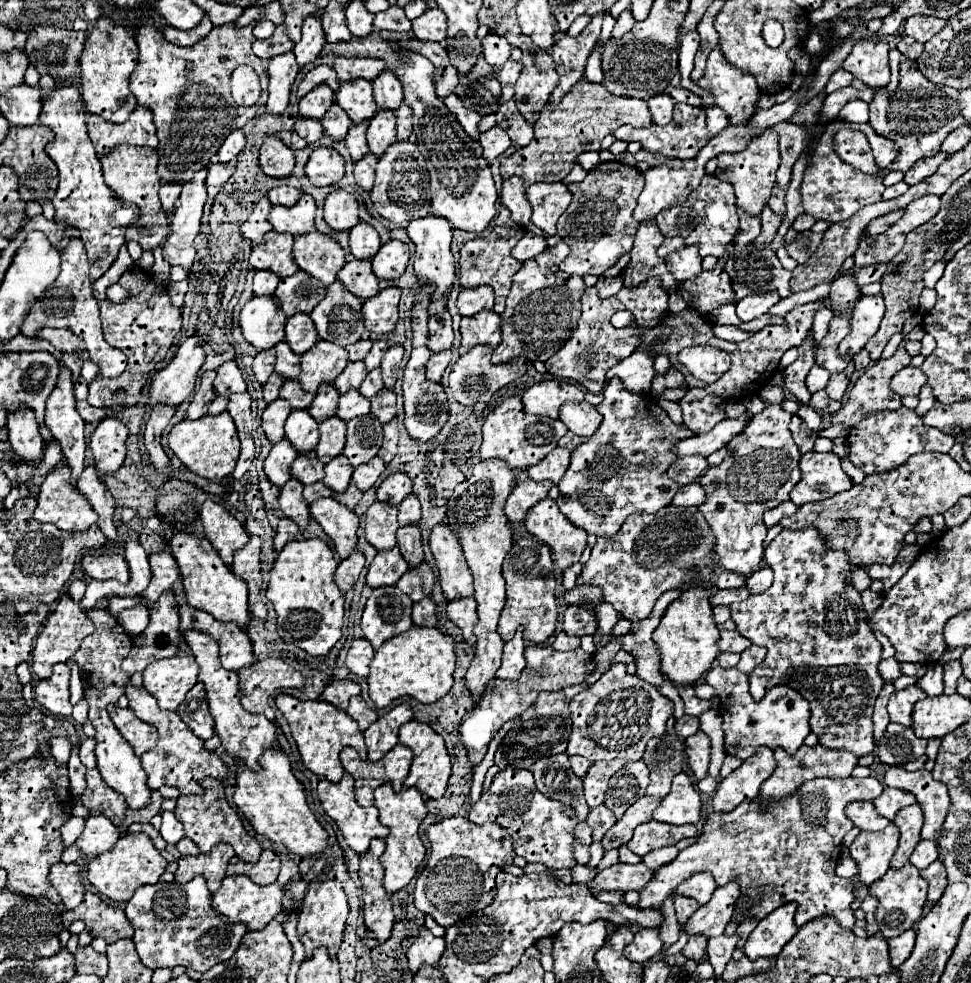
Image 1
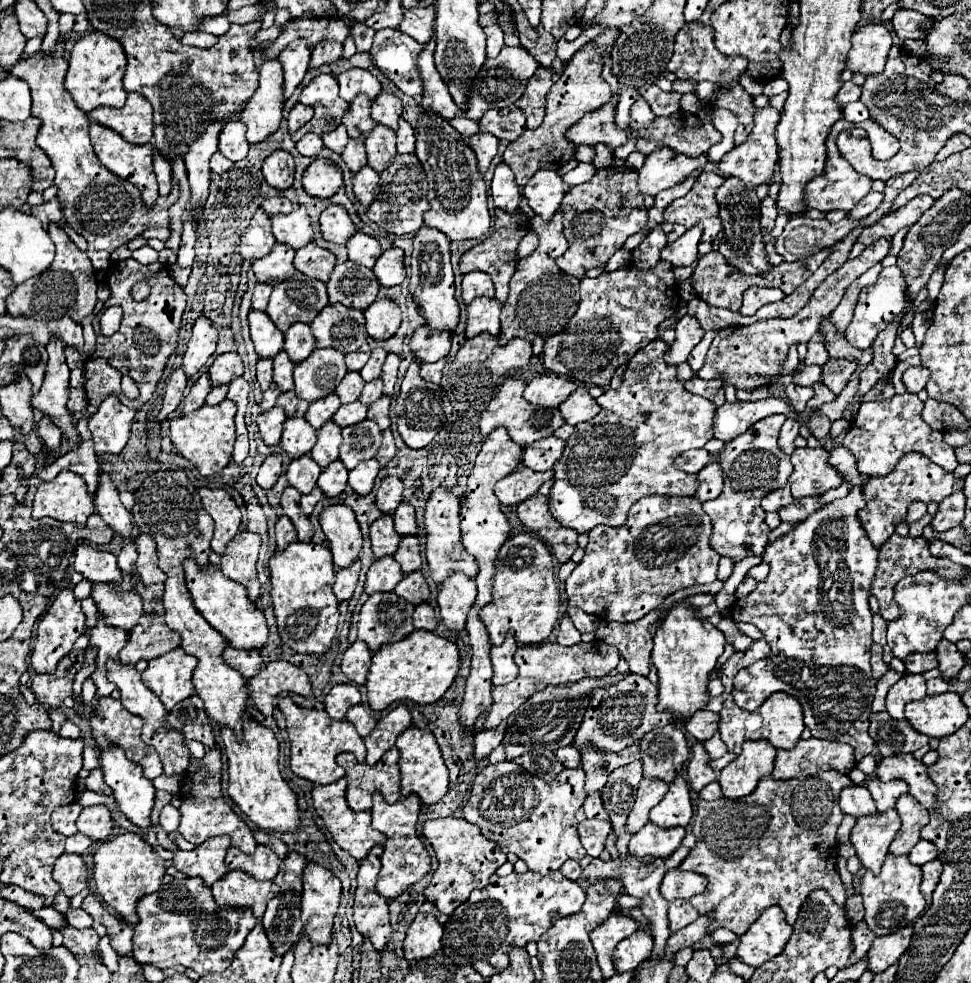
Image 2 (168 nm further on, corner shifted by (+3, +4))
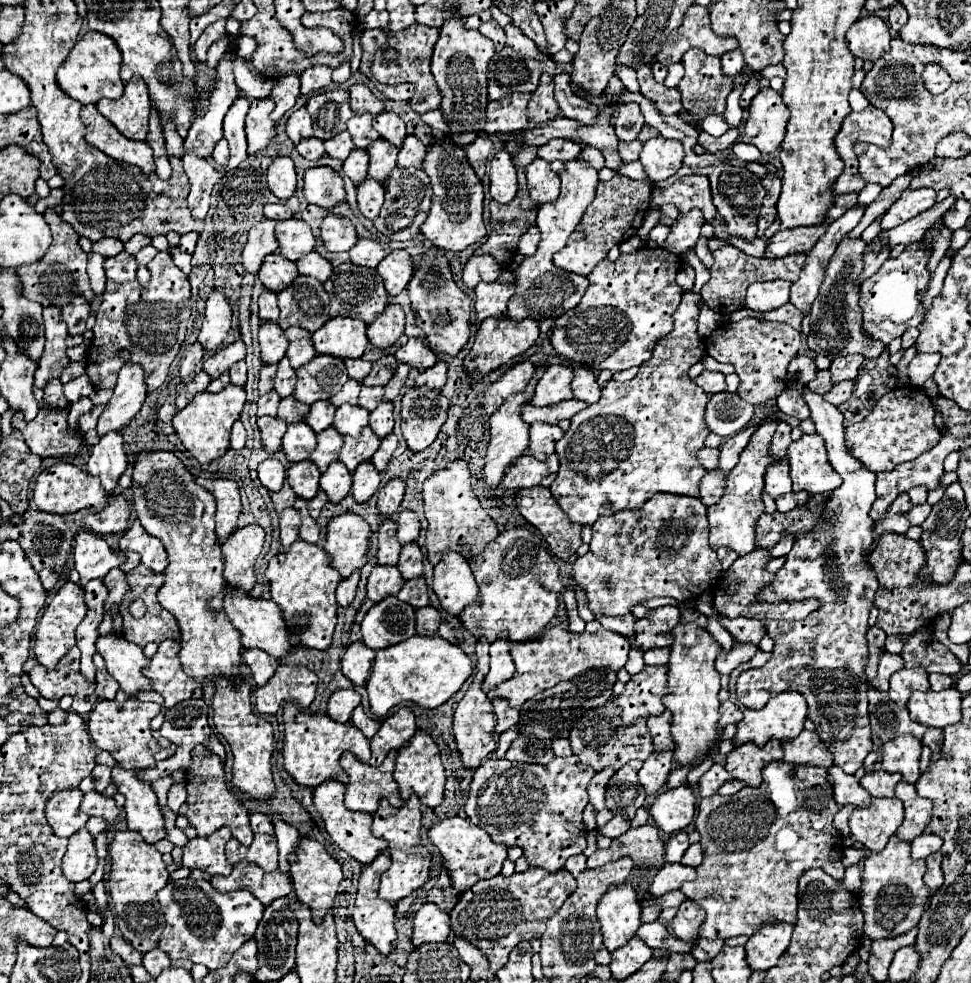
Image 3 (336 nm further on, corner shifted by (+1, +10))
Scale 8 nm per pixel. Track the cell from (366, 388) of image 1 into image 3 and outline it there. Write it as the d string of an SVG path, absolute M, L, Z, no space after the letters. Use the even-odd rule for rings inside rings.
M362 386L360 396L358 396L358 406L366 408L368 412L372 412L382 402L382 396L384 396L384 388L382 386L372 386L372 388Z

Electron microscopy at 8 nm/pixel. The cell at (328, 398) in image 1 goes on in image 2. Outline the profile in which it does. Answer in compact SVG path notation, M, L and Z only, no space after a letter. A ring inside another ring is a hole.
M328 394L328 396L318 398L316 402L312 402L308 412L304 414L304 418L318 430L324 422L332 420L332 416L338 410L338 406L340 406L340 398L336 394Z

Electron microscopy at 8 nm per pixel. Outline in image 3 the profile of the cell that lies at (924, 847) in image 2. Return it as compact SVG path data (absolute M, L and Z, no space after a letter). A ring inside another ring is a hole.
M922 834L916 836L916 840L912 842L912 856L914 858L928 858L930 854L938 852L942 848L942 838L934 836L934 834Z

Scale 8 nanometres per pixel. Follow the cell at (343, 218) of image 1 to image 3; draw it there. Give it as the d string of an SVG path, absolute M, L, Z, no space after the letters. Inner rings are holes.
M328 214L322 222L322 242L330 252L348 252L358 242L358 234L348 218Z

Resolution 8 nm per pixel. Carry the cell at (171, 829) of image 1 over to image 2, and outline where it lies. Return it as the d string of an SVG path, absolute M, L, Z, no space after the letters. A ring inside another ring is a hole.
M166 804L162 808L162 814L160 814L160 828L164 832L174 832L178 828L178 822L180 822L178 808L174 808L172 804Z

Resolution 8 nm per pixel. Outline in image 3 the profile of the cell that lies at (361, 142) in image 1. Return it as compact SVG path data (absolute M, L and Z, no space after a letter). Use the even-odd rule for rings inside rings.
M354 150L342 164L344 174L358 186L368 178L368 156L362 150Z

